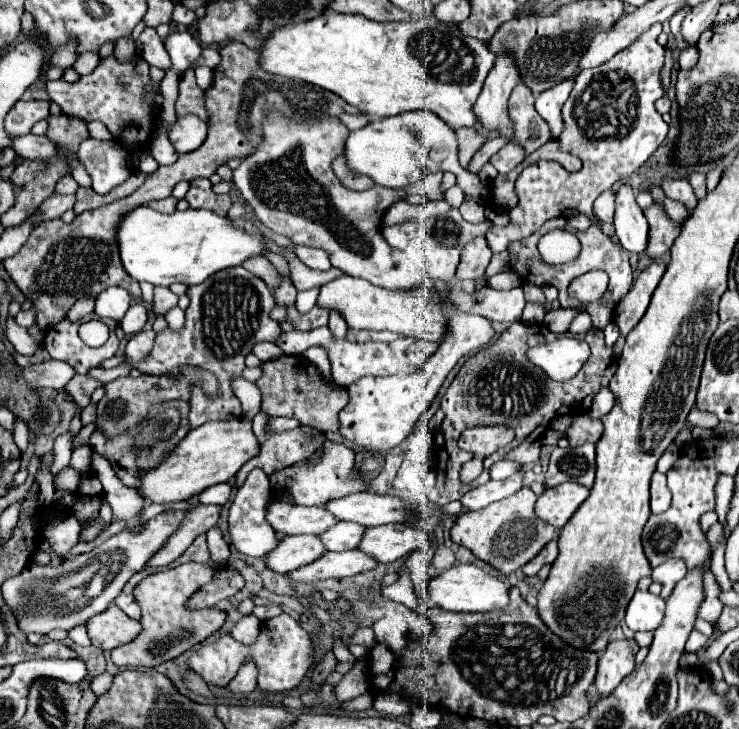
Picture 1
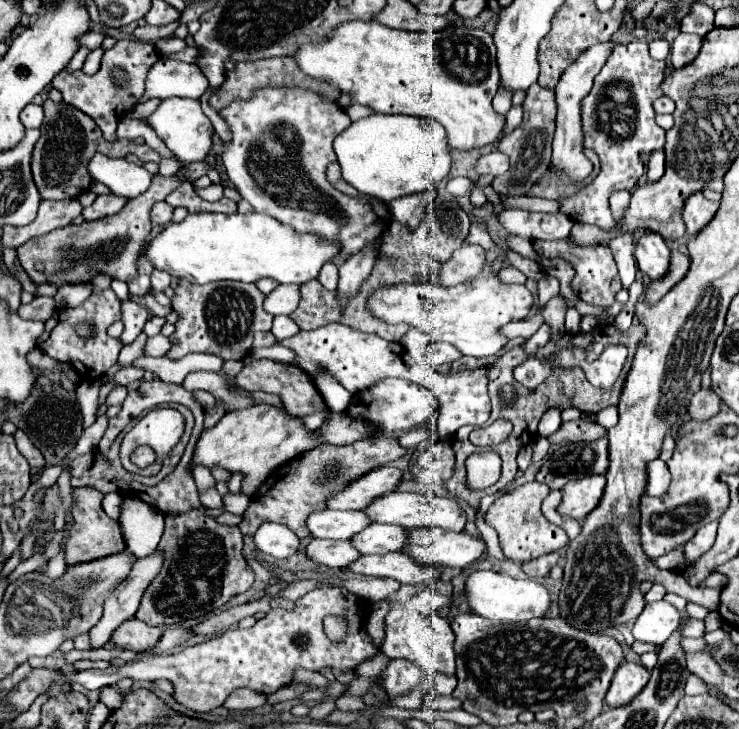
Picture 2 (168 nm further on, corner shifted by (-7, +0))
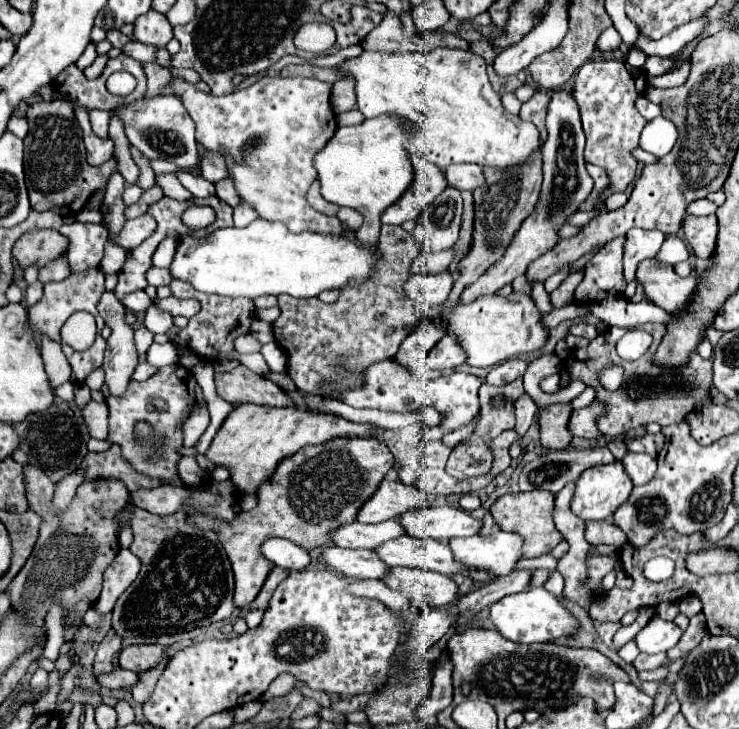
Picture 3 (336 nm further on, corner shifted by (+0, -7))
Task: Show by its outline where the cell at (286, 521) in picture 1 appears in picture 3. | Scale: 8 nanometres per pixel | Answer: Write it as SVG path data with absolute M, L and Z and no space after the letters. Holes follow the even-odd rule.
M385 521L377 525L363 525L363 523L351 523L343 525L337 531L331 533L333 545L337 547L349 547L349 549L377 549L381 543L389 539L397 539L405 533L401 523Z

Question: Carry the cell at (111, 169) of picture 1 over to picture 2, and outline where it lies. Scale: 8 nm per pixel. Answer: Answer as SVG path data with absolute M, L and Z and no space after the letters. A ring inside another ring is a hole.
M98 154L88 162L88 172L96 182L106 184L114 194L136 198L148 186L152 176L142 168L126 158L112 158L106 154Z

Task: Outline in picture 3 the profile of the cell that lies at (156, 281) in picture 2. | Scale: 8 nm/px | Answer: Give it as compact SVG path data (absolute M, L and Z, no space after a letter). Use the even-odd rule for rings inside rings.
M151 267L147 271L147 281L149 285L161 287L161 285L169 285L173 281L173 275L169 275L169 269L159 269L159 267Z

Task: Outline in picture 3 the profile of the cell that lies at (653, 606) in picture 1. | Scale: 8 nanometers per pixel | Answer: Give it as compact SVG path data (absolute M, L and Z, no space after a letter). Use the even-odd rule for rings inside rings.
M655 617L643 627L643 631L635 637L635 641L643 653L657 655L657 653L667 653L671 647L675 647L681 635L683 631L675 623Z

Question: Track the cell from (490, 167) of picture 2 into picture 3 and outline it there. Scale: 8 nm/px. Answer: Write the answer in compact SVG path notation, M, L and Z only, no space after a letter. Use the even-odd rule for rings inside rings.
M471 163L445 167L445 179L449 181L451 187L455 187L459 191L473 191L473 189L481 187L481 183L485 183L483 169L479 165L471 165Z

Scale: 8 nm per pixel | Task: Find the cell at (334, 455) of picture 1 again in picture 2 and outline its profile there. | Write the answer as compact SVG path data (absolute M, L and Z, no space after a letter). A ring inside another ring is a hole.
M380 466L376 470L370 470L366 472L366 476L360 476L348 482L340 492L330 496L326 502L326 508L362 510L370 500L396 490L400 478L402 478L402 472L392 466Z

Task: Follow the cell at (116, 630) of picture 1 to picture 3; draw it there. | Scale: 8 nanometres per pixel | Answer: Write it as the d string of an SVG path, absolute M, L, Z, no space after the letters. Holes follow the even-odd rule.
M131 645L121 651L119 665L135 673L145 673L157 667L163 657L165 657L165 649L161 645Z

